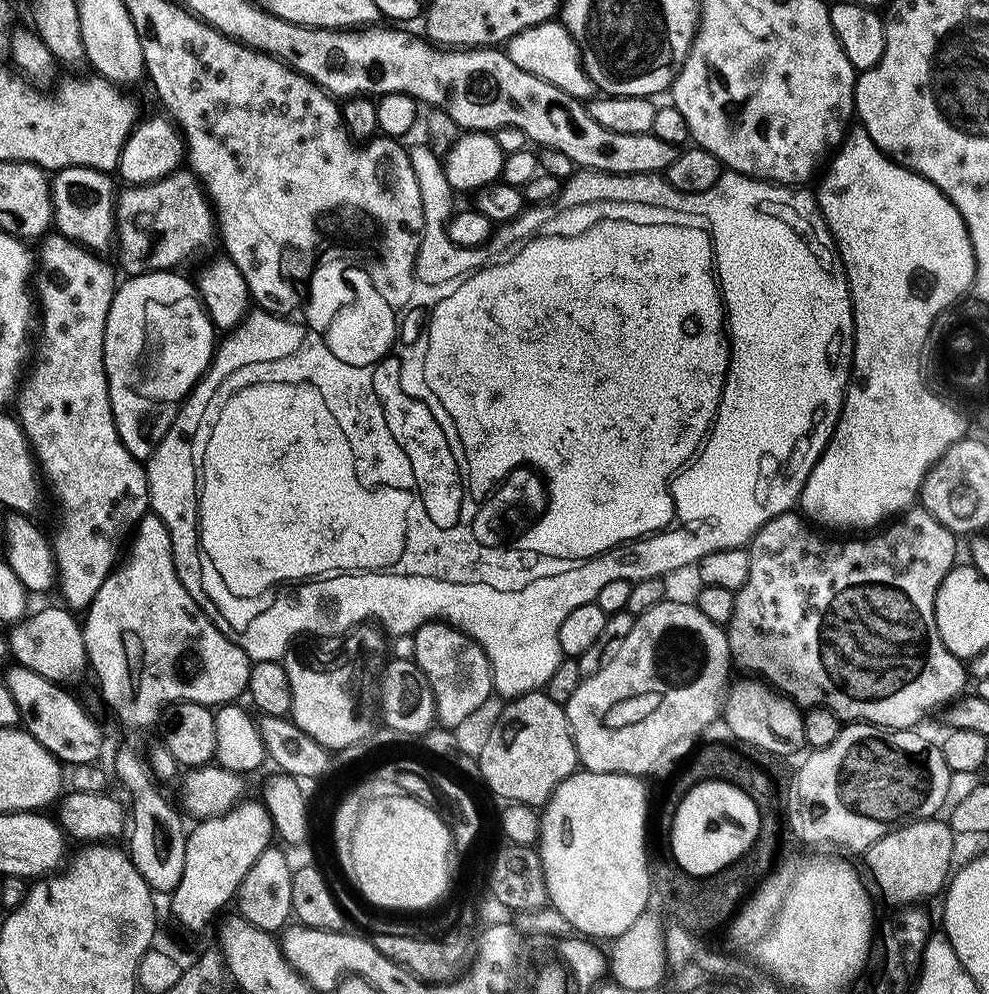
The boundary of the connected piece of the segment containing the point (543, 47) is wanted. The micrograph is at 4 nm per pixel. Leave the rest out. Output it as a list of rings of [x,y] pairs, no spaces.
[[[551,22],[536,25],[509,41],[506,51],[519,69],[526,70],[527,74],[532,74],[551,86],[558,87],[576,100],[588,102],[597,95],[596,87],[584,68],[580,47],[576,45],[571,34],[564,29],[563,23]]]

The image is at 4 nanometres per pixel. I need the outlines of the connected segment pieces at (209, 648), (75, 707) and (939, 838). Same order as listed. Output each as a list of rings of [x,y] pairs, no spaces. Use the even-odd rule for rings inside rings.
[[[155,514],[143,516],[134,529],[126,559],[98,590],[98,598],[86,609],[88,621],[82,627],[91,671],[100,679],[104,700],[112,707],[113,717],[159,718],[163,721],[168,707],[201,704],[203,708],[232,706],[248,691],[254,662],[190,598],[174,562],[174,546],[166,522]]]
[[[17,664],[4,674],[4,679],[18,706],[25,731],[59,762],[66,766],[86,766],[101,756],[104,750],[104,732],[87,710],[69,693],[69,689]]]
[[[940,818],[931,820],[913,820],[903,828],[886,834],[873,848],[868,849],[867,875],[872,875],[871,883],[876,883],[875,891],[885,896],[892,904],[897,904],[900,910],[909,906],[920,906],[924,900],[932,900],[943,893],[953,875],[952,859],[956,856],[958,836],[952,832],[948,822]]]

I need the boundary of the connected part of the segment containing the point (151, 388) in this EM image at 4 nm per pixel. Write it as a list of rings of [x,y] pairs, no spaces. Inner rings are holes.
[[[173,270],[125,279],[125,284],[123,281],[117,287],[116,297],[110,306],[110,318],[106,318],[104,361],[114,422],[126,450],[130,450],[130,454],[134,454],[134,458],[141,462],[152,459],[158,446],[172,429],[176,417],[180,415],[182,401],[191,396],[192,389],[207,376],[218,351],[220,333],[208,316],[208,311],[204,309],[204,301],[198,295],[197,285],[180,275],[184,274]],[[174,377],[174,388],[168,391],[168,383]]]

